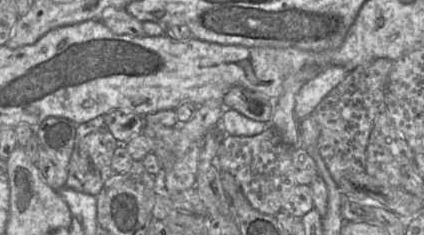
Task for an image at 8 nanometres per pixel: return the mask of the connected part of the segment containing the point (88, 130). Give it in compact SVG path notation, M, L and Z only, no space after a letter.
M104 115L77 125L65 186L78 192L97 196L106 180L114 173L112 158L119 144L120 142L116 140L105 123Z

